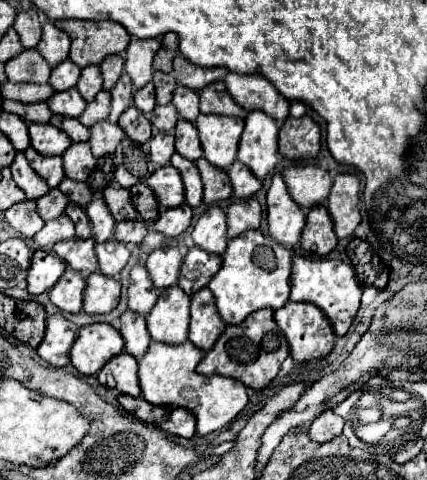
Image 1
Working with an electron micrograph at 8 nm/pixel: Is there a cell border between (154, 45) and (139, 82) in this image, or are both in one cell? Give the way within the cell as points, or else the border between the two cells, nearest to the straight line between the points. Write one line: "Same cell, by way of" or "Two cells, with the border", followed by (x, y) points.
Same cell, by way of (146, 47)

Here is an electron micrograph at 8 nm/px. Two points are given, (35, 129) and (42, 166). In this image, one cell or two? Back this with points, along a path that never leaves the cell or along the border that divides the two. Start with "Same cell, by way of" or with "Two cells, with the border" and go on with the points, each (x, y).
Two cells, with the border (31, 147), (34, 148), (34, 150), (36, 150), (38, 154), (43, 154), (45, 157), (62, 157)

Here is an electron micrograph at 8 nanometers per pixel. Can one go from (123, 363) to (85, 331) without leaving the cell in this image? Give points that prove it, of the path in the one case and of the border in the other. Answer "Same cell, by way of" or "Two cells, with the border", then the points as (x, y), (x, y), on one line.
Two cells, with the border (97, 375), (98, 372), (112, 358), (114, 358), (114, 356), (117, 356), (118, 354), (120, 354), (120, 352), (122, 352)

